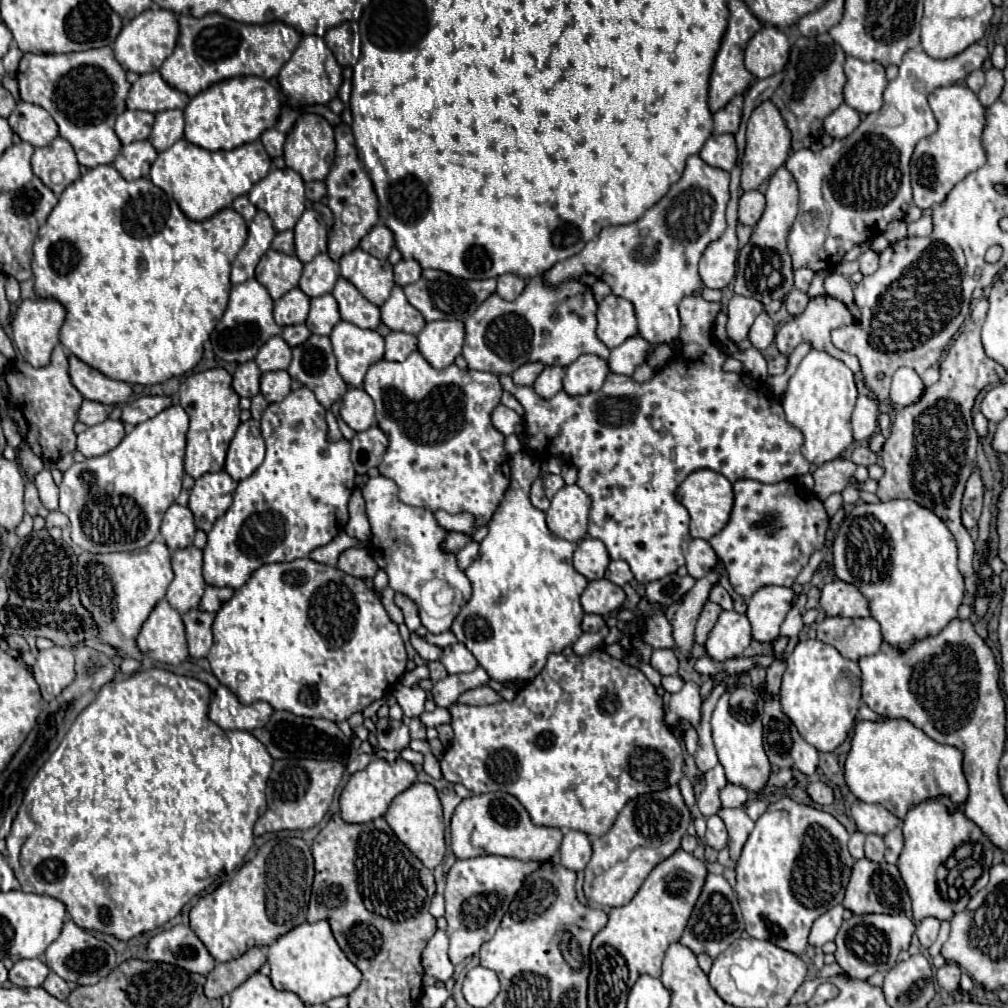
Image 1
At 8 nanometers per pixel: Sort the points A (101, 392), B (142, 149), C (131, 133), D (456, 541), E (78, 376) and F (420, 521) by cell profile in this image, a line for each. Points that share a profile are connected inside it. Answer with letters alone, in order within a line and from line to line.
A E
B
C
D
F

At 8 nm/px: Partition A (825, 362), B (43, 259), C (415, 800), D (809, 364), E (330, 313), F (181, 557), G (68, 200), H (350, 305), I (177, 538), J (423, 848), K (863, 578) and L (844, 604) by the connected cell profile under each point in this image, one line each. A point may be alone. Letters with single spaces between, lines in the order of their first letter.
A D
B G
C J
E
F
H
I
K
L

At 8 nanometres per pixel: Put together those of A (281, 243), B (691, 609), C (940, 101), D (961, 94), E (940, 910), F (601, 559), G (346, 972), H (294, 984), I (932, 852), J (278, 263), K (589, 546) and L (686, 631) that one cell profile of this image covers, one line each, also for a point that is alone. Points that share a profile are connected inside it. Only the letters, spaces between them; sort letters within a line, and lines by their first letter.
A
B L
C D
E I
F K
G H
J

